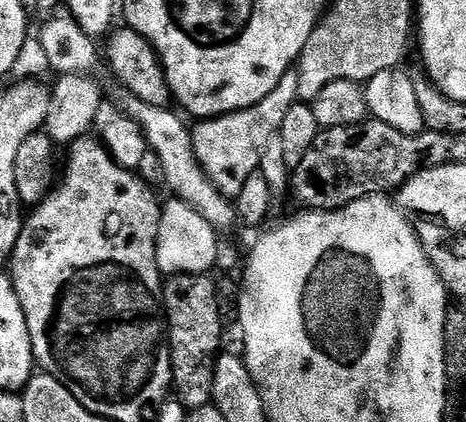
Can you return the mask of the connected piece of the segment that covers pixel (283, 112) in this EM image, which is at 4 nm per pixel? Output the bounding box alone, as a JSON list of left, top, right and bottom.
[192,69,299,200]

